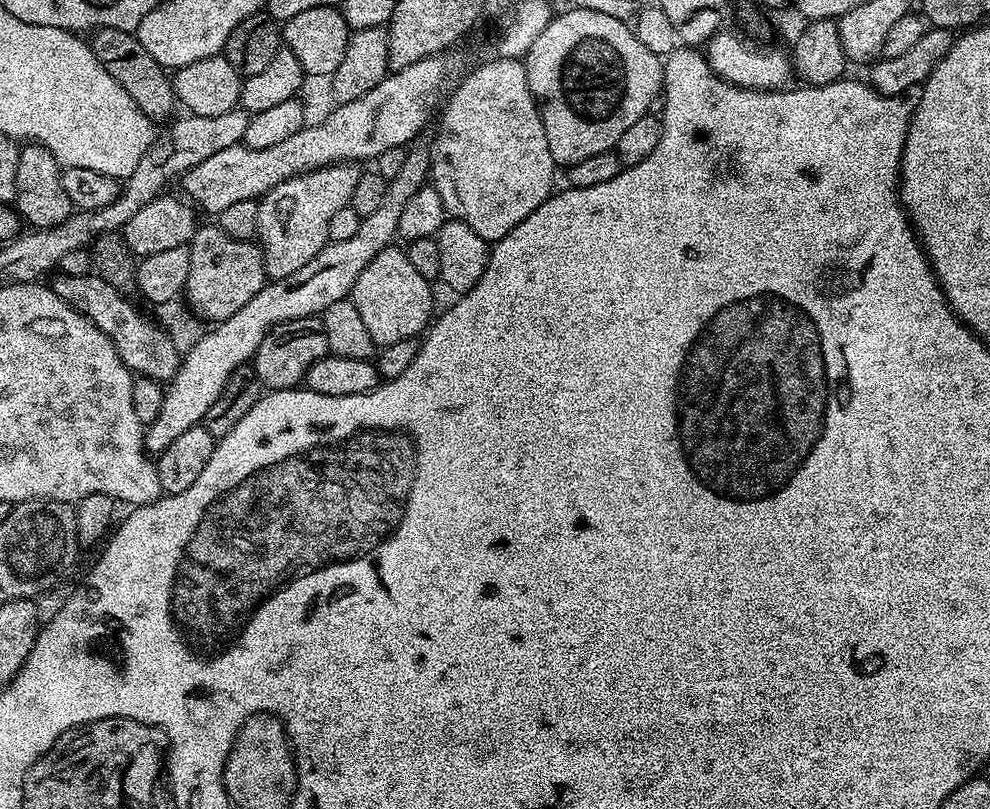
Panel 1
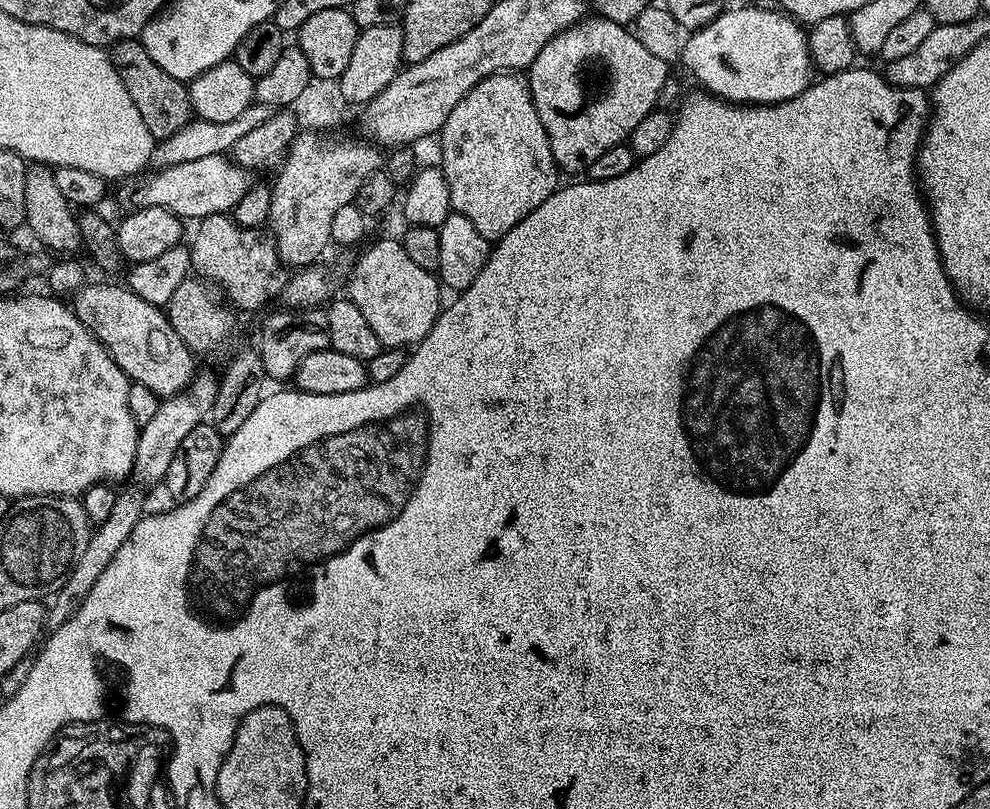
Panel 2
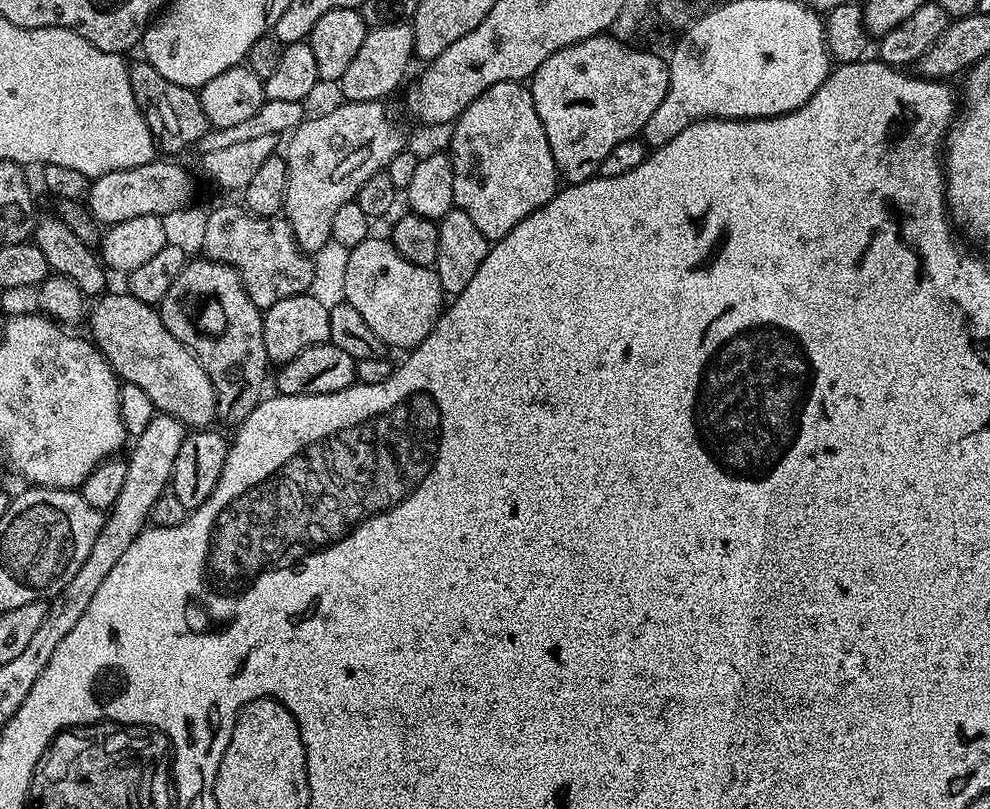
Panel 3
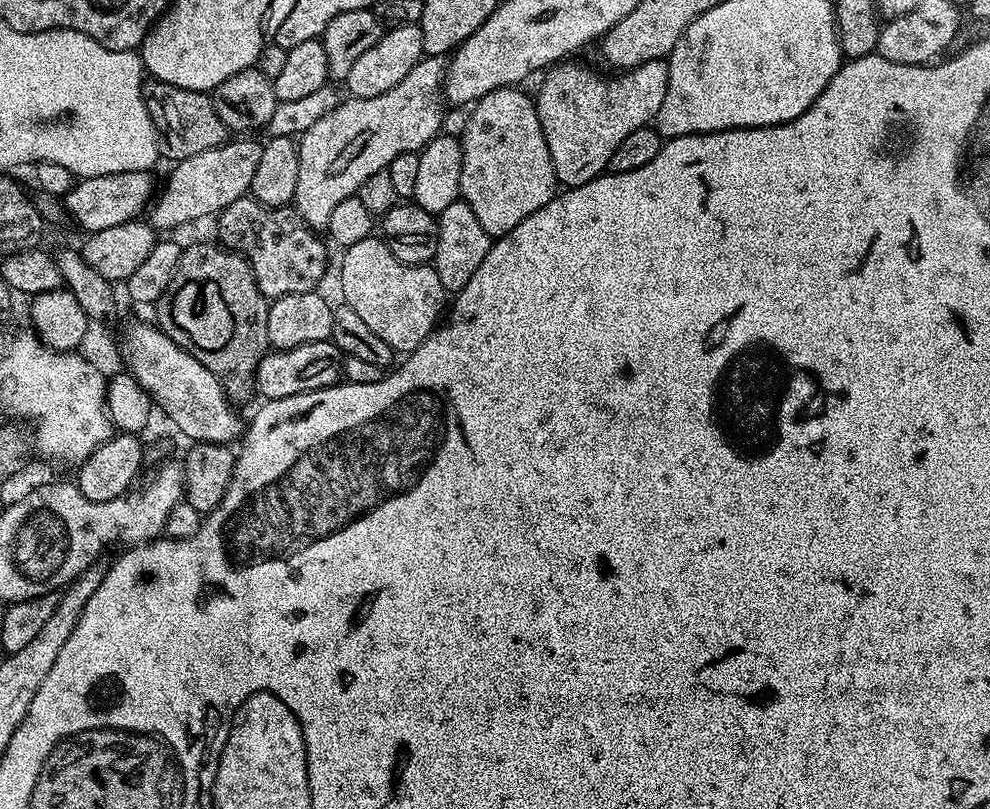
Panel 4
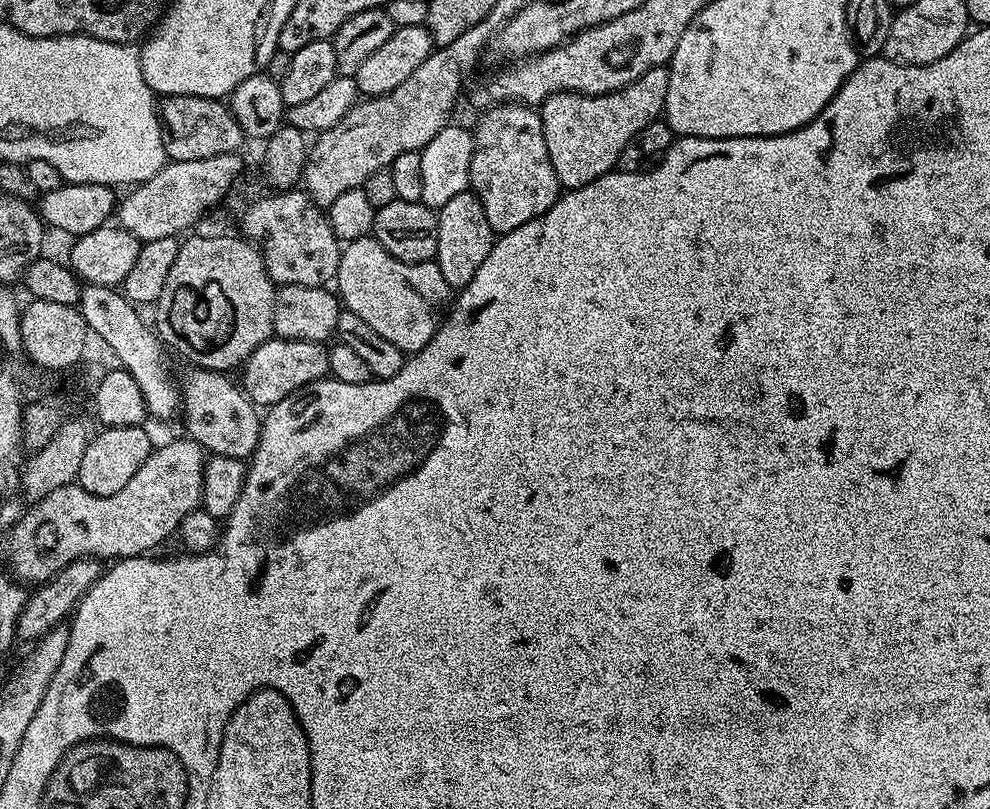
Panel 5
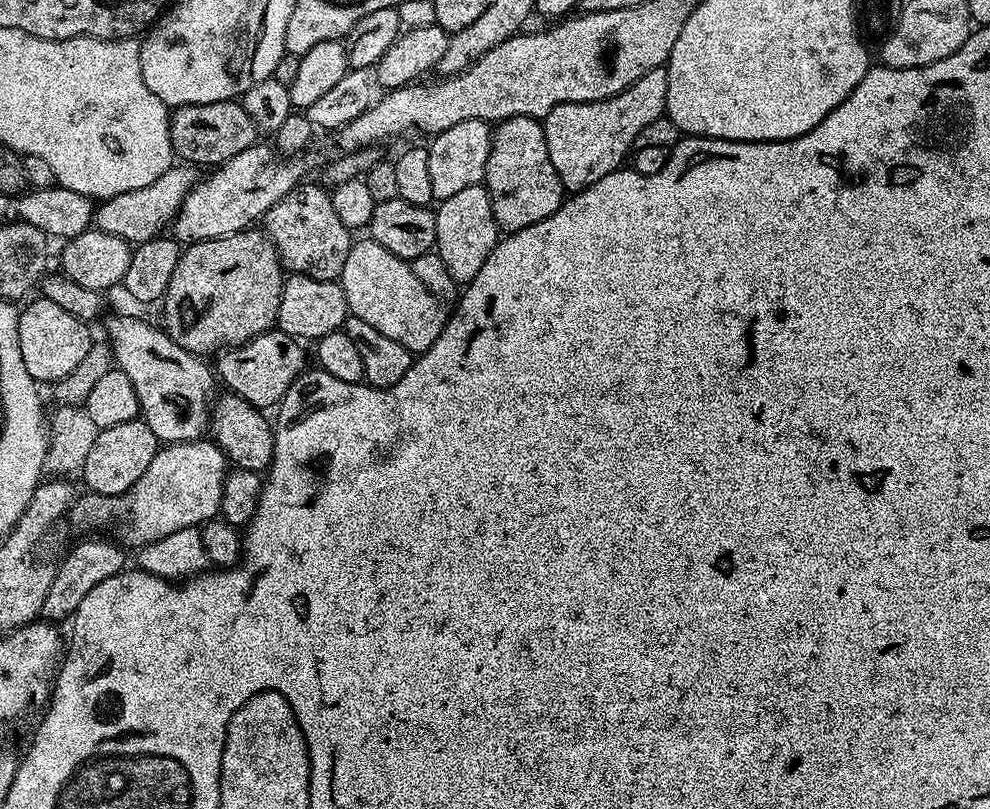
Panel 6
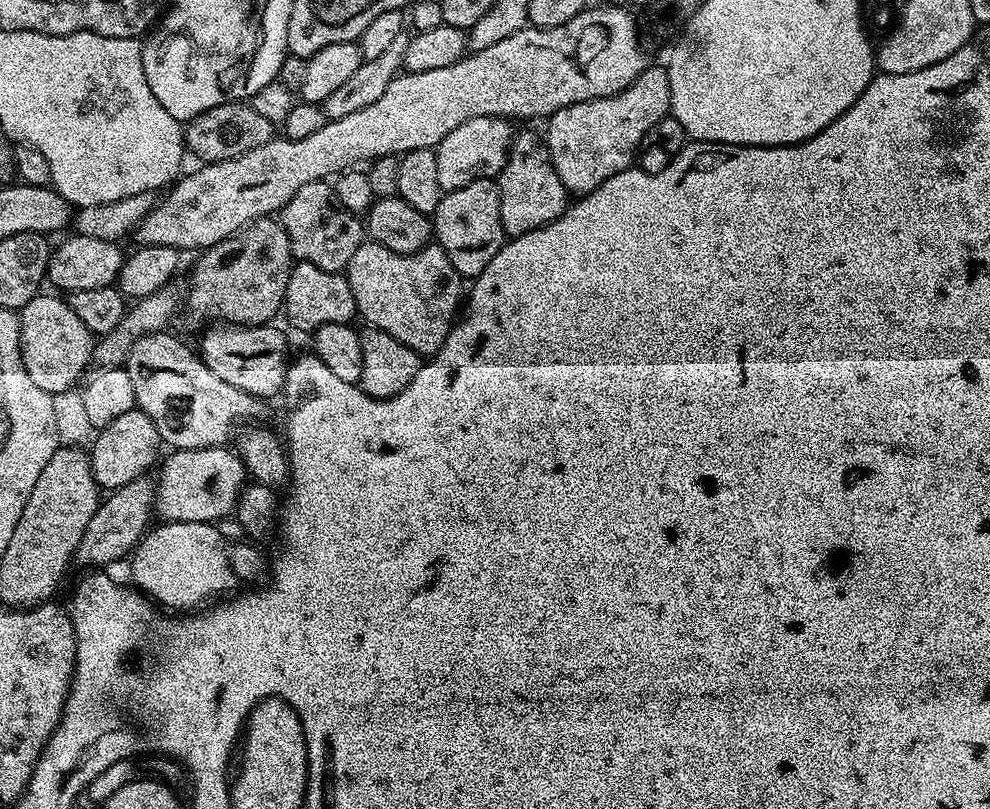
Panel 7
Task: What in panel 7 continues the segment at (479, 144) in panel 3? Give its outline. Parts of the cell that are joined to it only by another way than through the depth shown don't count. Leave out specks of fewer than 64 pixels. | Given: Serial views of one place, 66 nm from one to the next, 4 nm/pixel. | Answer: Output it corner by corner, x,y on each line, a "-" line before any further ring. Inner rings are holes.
524,132
515,137
511,148
508,149
508,160
498,173
498,183
500,186
500,213
502,214
502,226
504,227
505,237
521,236
530,230
538,230
554,218
558,218
570,203
570,194
562,186
558,174
554,170
554,162
548,153
547,143
540,140
532,132

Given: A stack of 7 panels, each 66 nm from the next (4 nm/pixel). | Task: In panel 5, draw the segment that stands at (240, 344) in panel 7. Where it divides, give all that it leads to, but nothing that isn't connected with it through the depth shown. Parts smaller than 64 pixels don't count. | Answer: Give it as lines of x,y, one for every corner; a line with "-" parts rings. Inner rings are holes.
273,338
258,346
258,350
254,350
254,354
250,354
244,361
242,388
253,404
271,406
294,394
297,388
325,379
329,375
329,366
328,348
323,343

